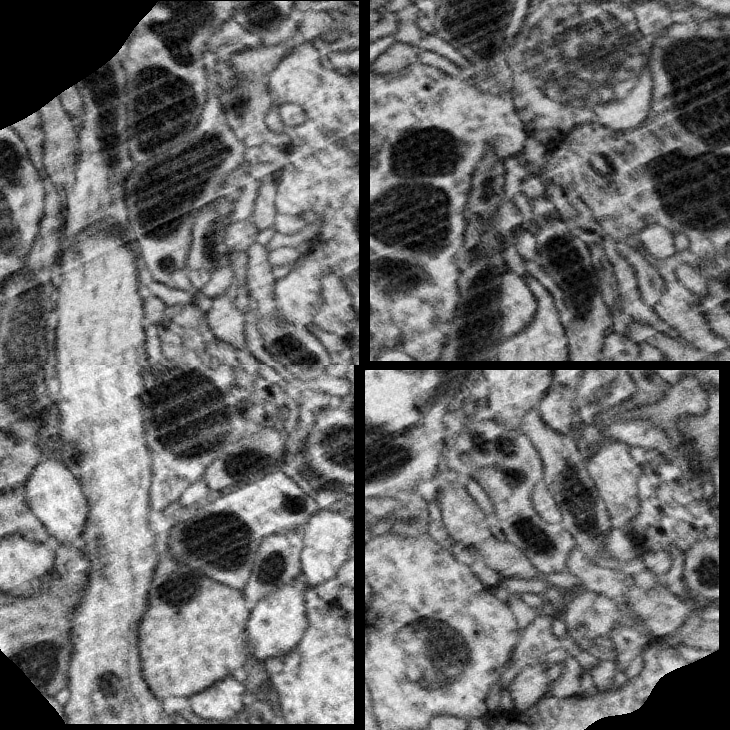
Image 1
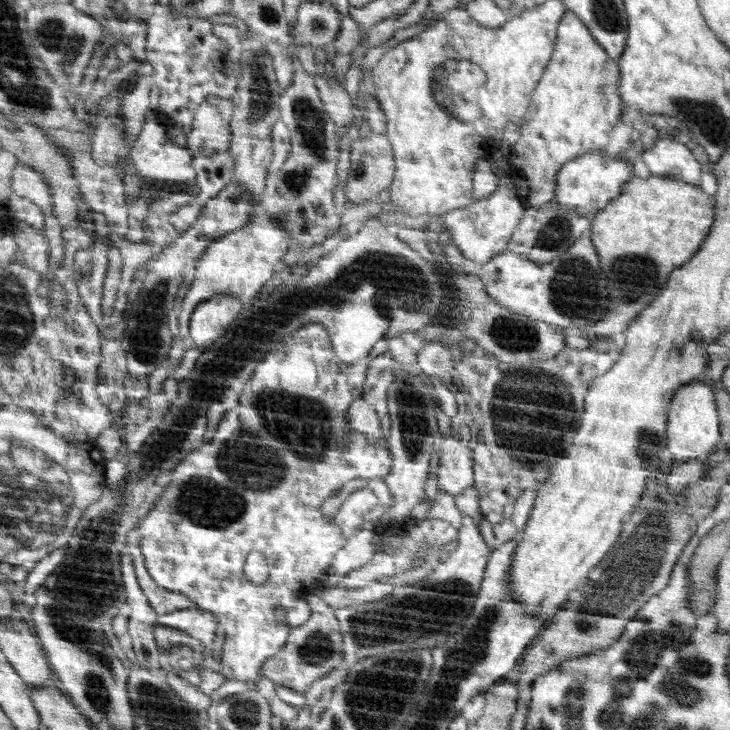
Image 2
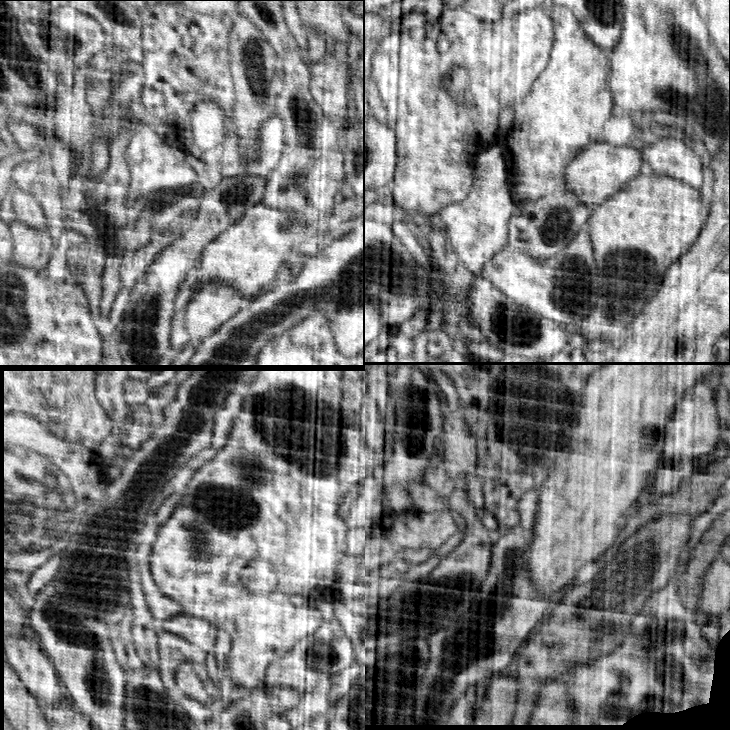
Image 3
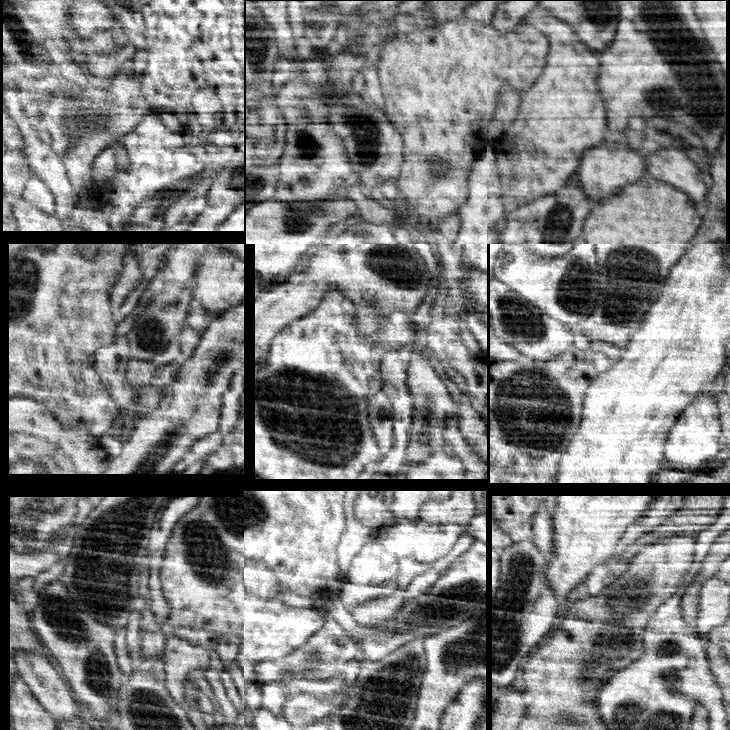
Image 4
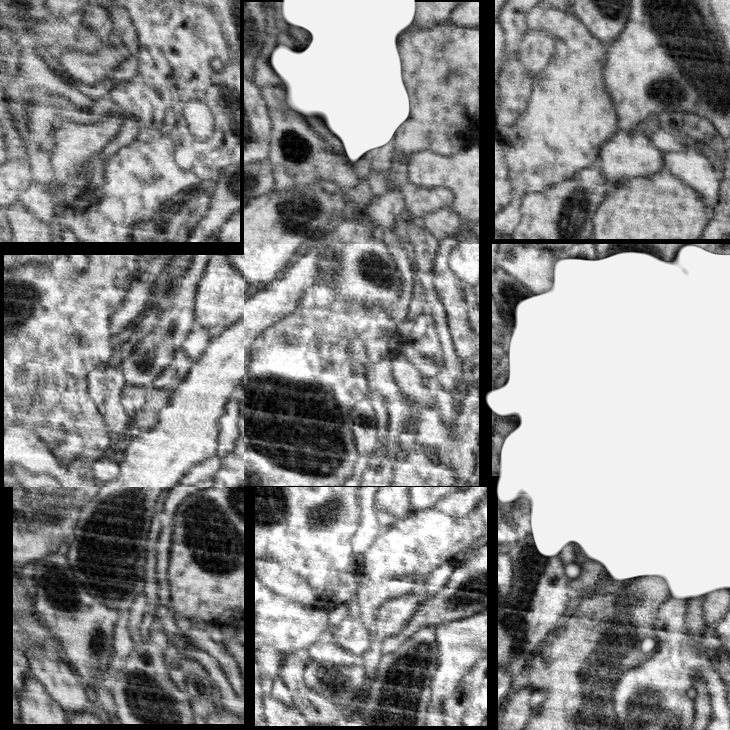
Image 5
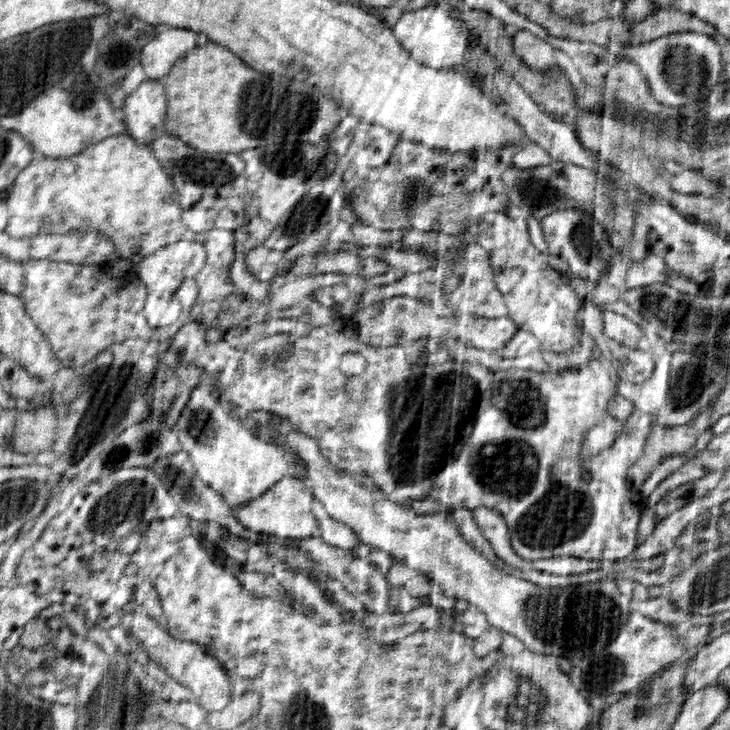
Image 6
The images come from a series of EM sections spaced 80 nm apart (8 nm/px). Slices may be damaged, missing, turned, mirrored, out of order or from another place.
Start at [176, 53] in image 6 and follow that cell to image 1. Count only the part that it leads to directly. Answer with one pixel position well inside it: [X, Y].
[223, 699]

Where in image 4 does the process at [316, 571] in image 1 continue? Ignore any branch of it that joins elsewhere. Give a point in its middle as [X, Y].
[480, 243]

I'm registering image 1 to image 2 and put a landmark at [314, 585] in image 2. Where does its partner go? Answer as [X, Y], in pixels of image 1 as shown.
[277, 155]

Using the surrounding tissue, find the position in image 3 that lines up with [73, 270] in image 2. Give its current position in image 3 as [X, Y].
[71, 271]

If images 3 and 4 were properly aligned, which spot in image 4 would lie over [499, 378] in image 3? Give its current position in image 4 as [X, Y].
[502, 380]

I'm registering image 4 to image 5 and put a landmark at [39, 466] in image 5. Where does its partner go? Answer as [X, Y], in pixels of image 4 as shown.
[44, 442]

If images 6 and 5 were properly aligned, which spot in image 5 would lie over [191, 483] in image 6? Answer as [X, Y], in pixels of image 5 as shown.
[248, 187]

